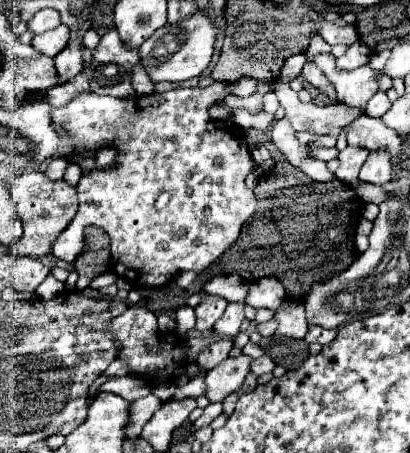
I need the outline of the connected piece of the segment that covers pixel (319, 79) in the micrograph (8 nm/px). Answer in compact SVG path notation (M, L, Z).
M306 62L304 70L302 70L302 78L304 78L306 82L310 82L314 88L322 90L330 100L336 100L336 92L334 92L334 88L332 88L332 84L326 80L326 76L324 76L312 62Z

